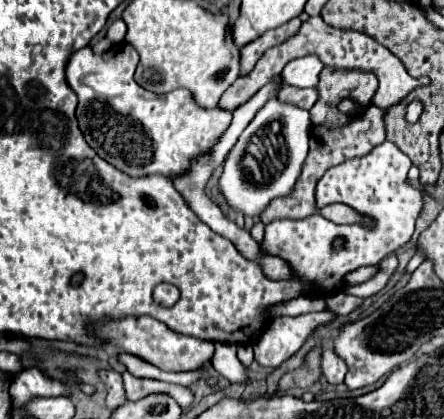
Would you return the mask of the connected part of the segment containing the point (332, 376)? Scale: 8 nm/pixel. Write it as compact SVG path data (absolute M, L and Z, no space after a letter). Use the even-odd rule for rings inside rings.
M326 348L322 352L322 374L324 374L326 382L328 384L340 384L340 382L344 382L346 372L348 372L346 362L332 348Z

